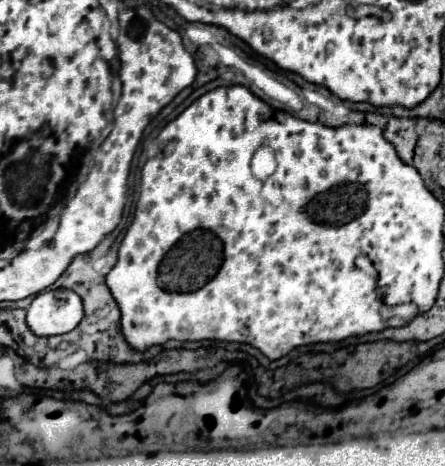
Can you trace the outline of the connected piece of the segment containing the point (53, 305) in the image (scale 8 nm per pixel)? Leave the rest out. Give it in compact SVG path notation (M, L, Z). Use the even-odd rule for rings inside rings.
M66 288L40 292L26 312L26 322L36 336L66 334L84 318L82 298Z

